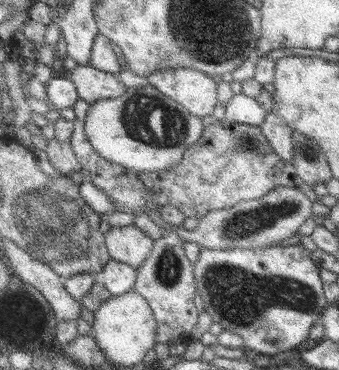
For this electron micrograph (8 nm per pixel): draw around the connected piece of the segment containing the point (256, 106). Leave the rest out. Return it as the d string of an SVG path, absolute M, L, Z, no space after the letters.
M236 94L225 106L225 118L234 123L260 127L268 115L268 110L255 98Z

